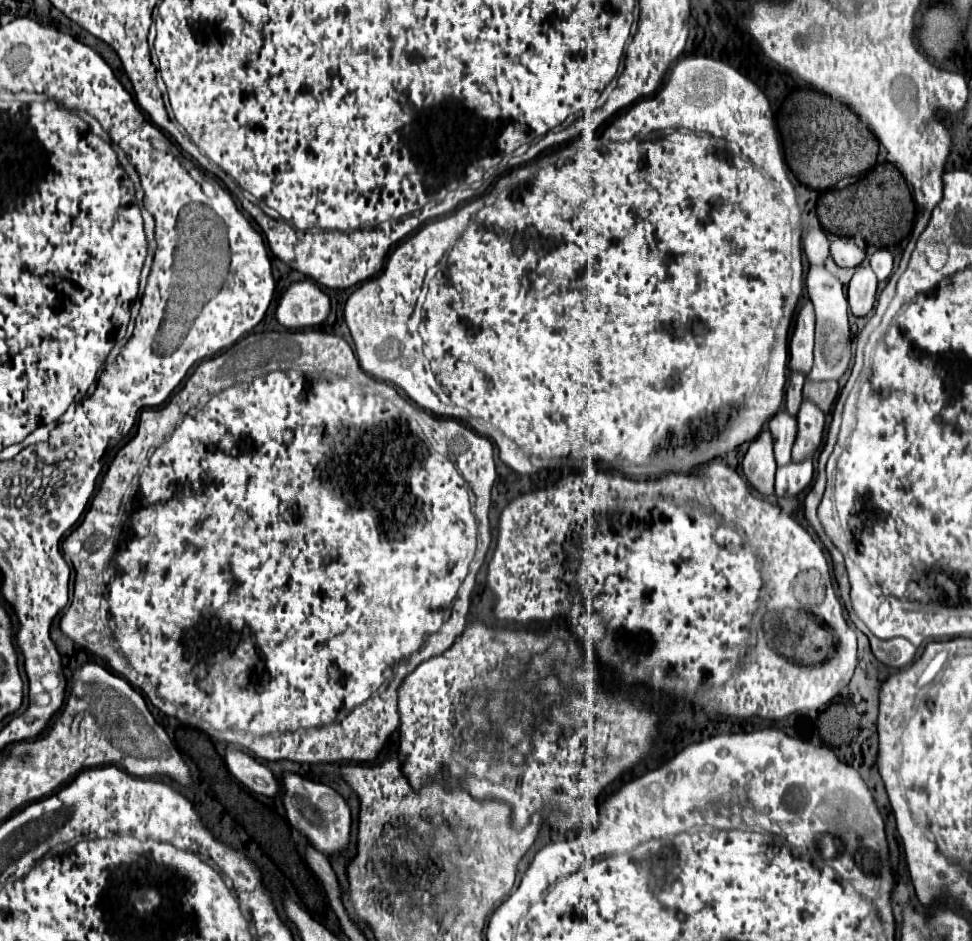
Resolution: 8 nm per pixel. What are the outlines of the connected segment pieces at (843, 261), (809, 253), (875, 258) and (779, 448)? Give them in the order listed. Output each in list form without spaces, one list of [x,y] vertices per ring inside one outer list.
[[[835,236],[831,242],[831,256],[841,268],[855,268],[865,260],[865,252],[847,236]]]
[[[809,228],[803,236],[803,252],[811,264],[823,264],[829,256],[829,242],[823,228]]]
[[[879,248],[873,256],[871,256],[871,268],[877,274],[879,280],[887,280],[891,270],[893,270],[893,256],[887,248]]]
[[[779,410],[771,420],[769,420],[769,430],[773,434],[775,442],[775,460],[779,466],[787,464],[791,460],[791,446],[797,434],[797,418],[791,416],[787,410]]]

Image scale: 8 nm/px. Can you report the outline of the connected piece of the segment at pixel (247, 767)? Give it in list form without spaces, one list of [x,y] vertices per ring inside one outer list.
[[[225,750],[223,760],[225,760],[227,770],[253,792],[265,794],[265,796],[277,794],[277,790],[279,790],[277,778],[273,776],[273,772],[267,766],[257,762],[253,756],[239,752],[239,750]]]

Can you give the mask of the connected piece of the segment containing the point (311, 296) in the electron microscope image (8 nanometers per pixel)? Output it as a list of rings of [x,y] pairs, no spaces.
[[[311,280],[293,282],[277,302],[275,318],[281,326],[299,330],[321,324],[329,314],[329,298]]]

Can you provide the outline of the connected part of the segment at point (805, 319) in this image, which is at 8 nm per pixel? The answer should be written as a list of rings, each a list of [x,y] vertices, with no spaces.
[[[807,300],[797,314],[795,330],[789,340],[789,366],[791,366],[791,370],[799,370],[803,374],[811,372],[811,366],[813,366],[813,328],[815,328],[813,304]]]

